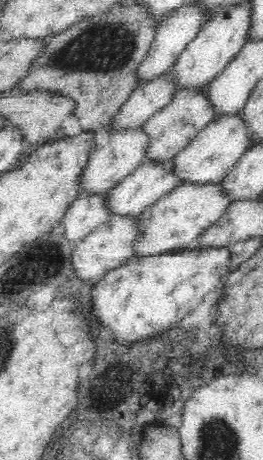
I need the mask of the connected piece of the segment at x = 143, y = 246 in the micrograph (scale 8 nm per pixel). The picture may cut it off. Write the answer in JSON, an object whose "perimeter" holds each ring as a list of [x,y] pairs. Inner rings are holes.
{"perimeter":[[[219,183],[212,184],[178,184],[168,194],[154,202],[148,209],[137,216],[135,230],[137,235],[133,240],[134,257],[160,256],[172,251],[180,251],[195,248],[198,237],[209,226],[212,226],[224,214],[230,201],[224,197]]]}

